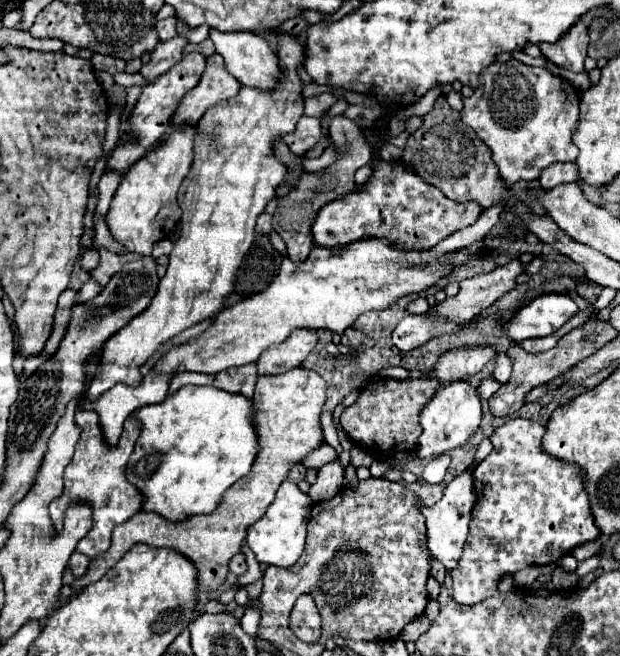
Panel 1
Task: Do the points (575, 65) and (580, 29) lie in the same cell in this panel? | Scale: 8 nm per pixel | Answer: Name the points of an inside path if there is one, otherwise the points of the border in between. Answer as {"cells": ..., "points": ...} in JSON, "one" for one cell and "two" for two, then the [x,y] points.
{"cells":"one","points":[[569,49]]}

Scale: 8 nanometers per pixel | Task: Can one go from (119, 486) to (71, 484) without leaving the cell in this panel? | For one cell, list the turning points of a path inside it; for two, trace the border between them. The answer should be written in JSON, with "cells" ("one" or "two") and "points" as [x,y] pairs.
{"cells":"one","points":[[95,480]]}

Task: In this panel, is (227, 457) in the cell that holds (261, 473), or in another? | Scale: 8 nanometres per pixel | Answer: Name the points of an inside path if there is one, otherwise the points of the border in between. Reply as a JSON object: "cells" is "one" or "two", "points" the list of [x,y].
{"cells":"two","points":[[229,489],[234,482],[242,479],[242,476],[246,476],[253,468],[254,458],[258,453],[258,441]]}

